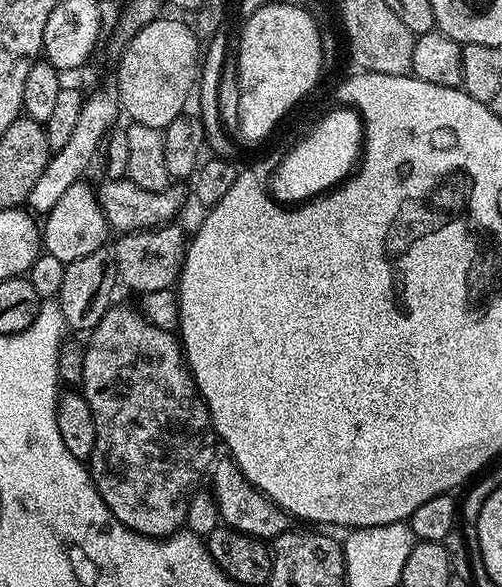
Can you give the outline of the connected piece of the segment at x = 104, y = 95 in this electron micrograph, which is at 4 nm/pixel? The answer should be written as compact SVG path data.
M108 83L105 89L92 94L89 92L85 96L82 115L78 115L78 124L74 126L74 135L70 135L66 147L55 150L49 156L46 171L42 171L38 183L34 183L34 188L30 191L26 205L33 214L49 213L58 204L58 199L62 199L62 194L70 187L74 187L74 183L81 181L85 176L84 172L97 160L102 139L119 122L116 121L119 117L122 117L120 92L115 84Z

